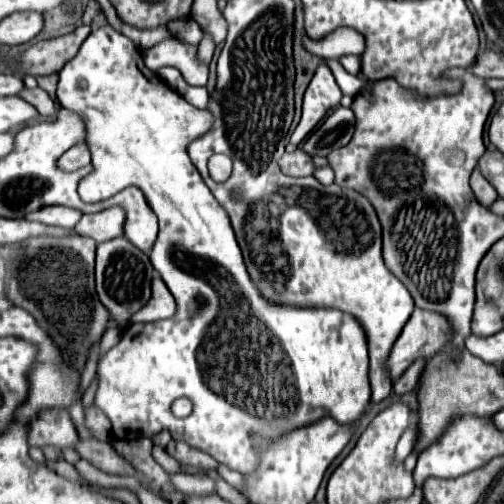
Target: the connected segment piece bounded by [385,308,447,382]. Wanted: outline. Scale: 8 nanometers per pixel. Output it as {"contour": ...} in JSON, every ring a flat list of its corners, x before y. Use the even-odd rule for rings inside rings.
{"contour":[[415,308,385,362,391,382,395,382,417,358,435,356,439,348,443,348,443,340,447,340,447,324,443,324,435,312]]}

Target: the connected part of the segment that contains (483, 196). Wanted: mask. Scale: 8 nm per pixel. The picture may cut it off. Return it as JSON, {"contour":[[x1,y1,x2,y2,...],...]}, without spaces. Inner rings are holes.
{"contour":[[479,168,473,170,473,174,471,174,471,188,475,190,475,196,479,198,481,204,493,204,499,194,497,194,495,186,483,174,479,174,479,172,481,172]]}

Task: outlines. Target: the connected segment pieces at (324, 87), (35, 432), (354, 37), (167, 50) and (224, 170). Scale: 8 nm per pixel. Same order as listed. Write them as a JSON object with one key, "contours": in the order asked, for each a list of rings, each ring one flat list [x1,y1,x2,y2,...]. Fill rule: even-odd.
{"contours":[[[323,62,309,88,305,91,303,99,303,116,301,116,301,122,299,126,295,128,295,132,291,134,291,144,299,146,301,140,304,140,310,134,311,130,317,126,317,122,335,106,339,106,343,98,343,92,341,88,337,86,335,82,335,76,333,72,329,70,329,66]],[[49,410,31,424,29,432,29,444,43,448,43,446,55,446,55,448,75,448,79,436,77,430,69,418,67,412]],[[339,28,333,34,325,36,323,40,305,38,305,48,311,50,311,54,317,54,325,60,341,58,347,54,363,54,365,38,353,28]],[[169,36,163,42,155,44,149,48,145,54,145,64,153,72,163,68,163,66,173,66,177,68,183,78,193,84,193,86,207,86,209,80,209,66,199,60,197,56,197,46,183,42,181,38]],[[215,154,208,161,211,178,216,182,224,182,232,172,232,159,223,154]]]}

